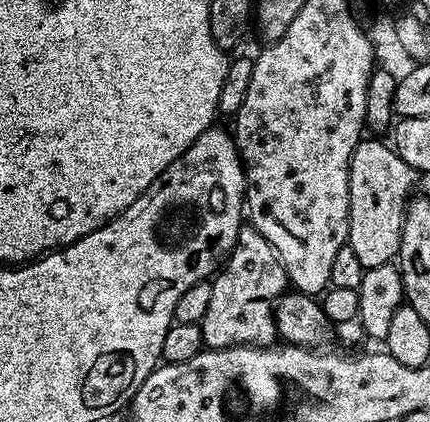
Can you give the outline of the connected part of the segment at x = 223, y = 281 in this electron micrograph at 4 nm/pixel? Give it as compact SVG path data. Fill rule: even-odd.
M243 225L235 237L235 245L229 251L223 266L212 276L211 301L207 313L201 318L201 332L205 347L268 347L278 338L277 325L273 321L274 300L285 294L287 280L285 270L275 253L275 249L251 225Z

